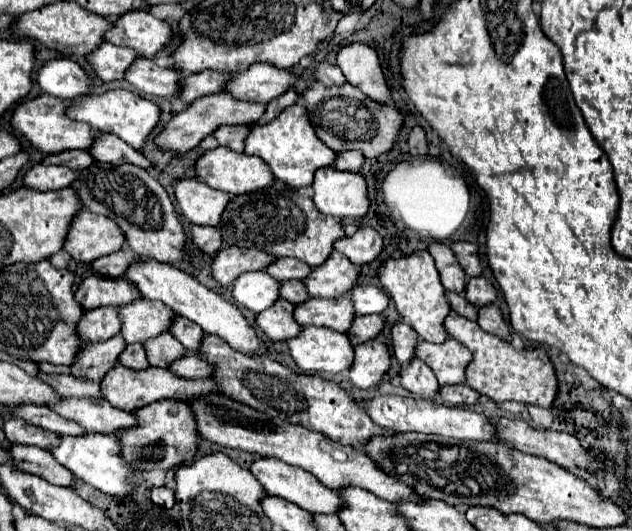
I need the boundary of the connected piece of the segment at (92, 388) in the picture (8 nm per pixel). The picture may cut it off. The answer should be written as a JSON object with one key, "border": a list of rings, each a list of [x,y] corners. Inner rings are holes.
{"border":[[[38,373],[42,381],[46,381],[52,389],[56,389],[62,397],[78,397],[78,399],[88,399],[88,397],[102,397],[100,381],[90,381],[90,379],[80,379],[74,375],[46,375]]]}

